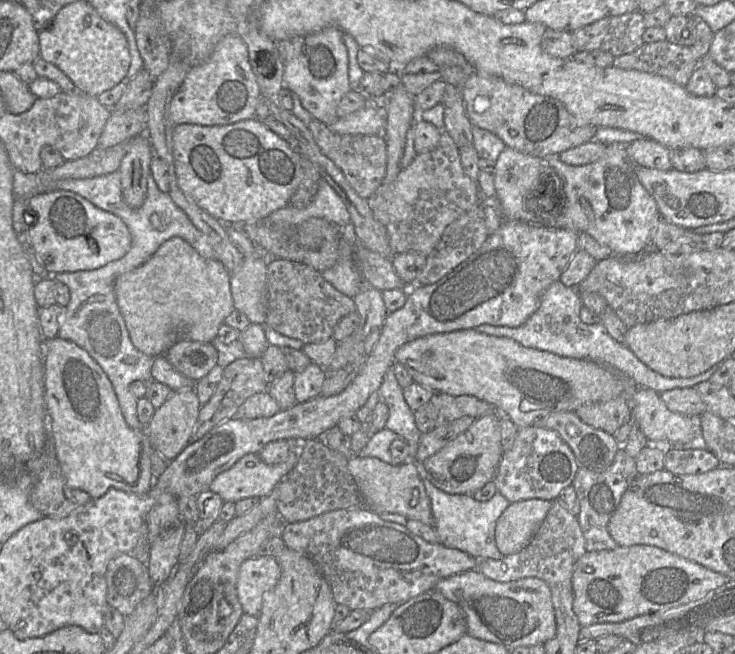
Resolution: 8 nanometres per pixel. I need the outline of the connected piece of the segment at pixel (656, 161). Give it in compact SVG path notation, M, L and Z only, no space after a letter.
M638 139L626 145L635 165L666 171L672 168L671 150L652 139Z

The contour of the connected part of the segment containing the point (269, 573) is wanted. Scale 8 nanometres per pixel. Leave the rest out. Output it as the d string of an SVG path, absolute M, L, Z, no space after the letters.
M253 556L245 560L237 579L237 596L243 612L258 617L263 595L276 586L280 576L280 564L275 557Z

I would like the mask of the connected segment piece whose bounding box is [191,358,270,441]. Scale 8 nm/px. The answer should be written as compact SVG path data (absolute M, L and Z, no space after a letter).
M241 358L237 359L224 368L224 373L214 394L209 401L199 410L199 416L191 441L196 441L203 437L208 431L221 424L227 419L236 416L239 407L250 396L267 391L269 381L265 374L261 358Z

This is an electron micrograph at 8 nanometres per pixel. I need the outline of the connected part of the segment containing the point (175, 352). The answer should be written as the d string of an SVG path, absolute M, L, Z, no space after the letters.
M181 341L165 355L177 371L194 383L205 377L218 362L218 351L209 342Z

